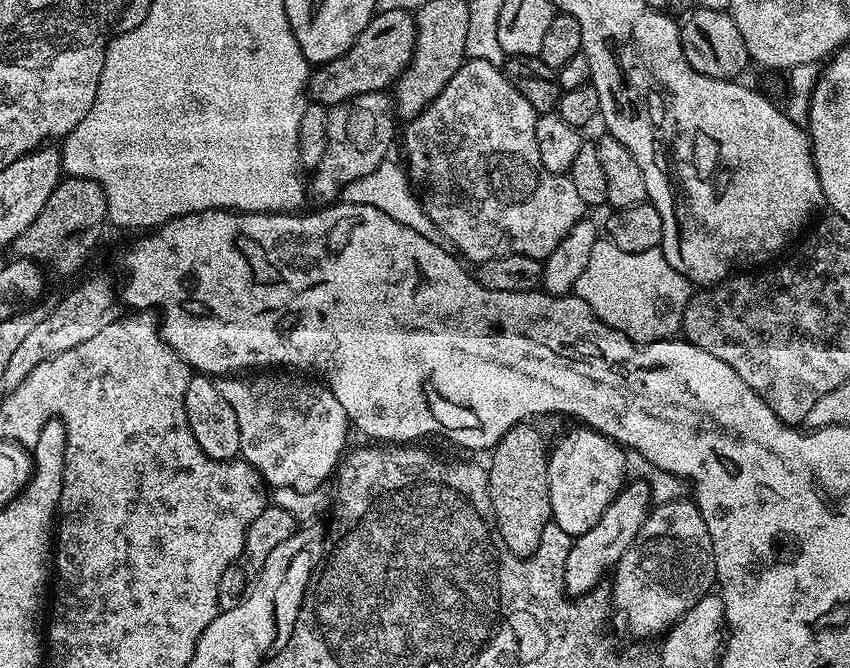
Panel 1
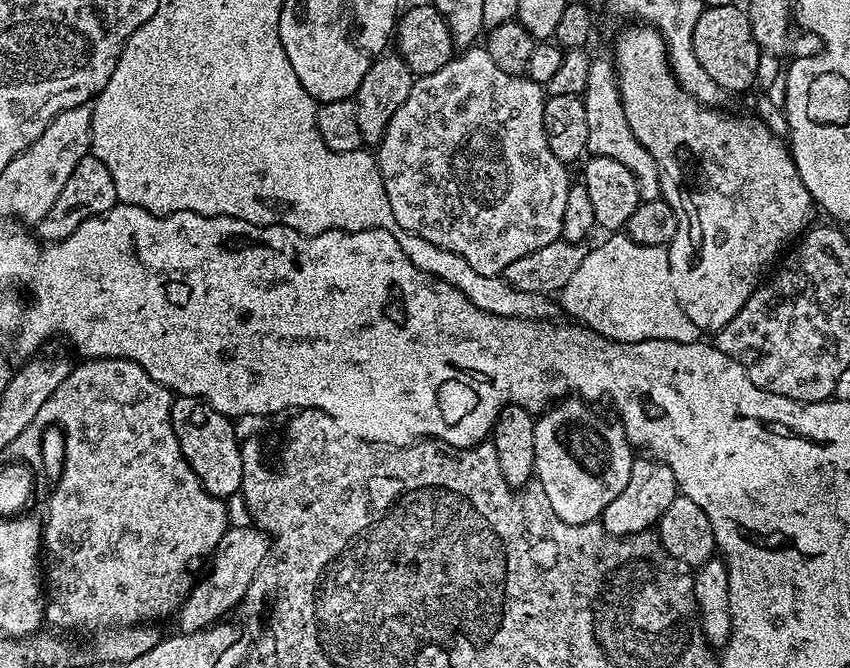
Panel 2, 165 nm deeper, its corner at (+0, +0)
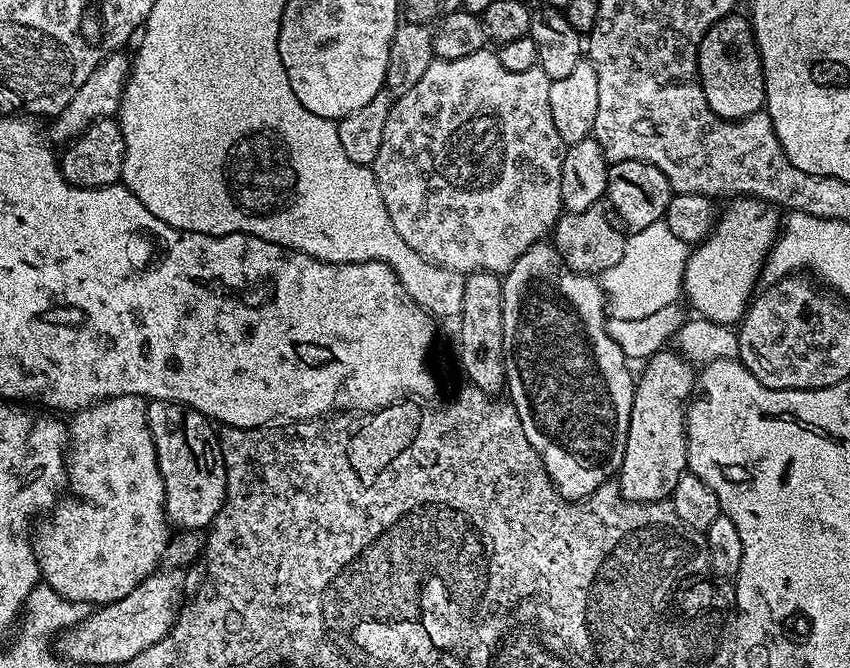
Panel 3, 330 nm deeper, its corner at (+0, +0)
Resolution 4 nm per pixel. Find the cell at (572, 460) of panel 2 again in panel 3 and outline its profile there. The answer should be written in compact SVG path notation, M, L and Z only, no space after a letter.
M541 242L530 246L514 266L510 266L503 273L500 281L502 286L502 342L504 343L504 378L506 381L507 399L516 407L518 418L522 422L522 430L526 430L526 438L530 438L530 446L542 458L546 474L552 480L552 484L558 490L560 496L568 500L584 500L598 486L609 483L619 473L622 466L622 458L626 450L626 434L630 426L630 410L632 409L632 393L634 391L634 372L630 367L627 356L622 354L618 342L610 338L606 330L606 301L604 289L600 286L599 279L583 272L572 272L564 267L560 261L560 255L556 253L556 245L551 242Z

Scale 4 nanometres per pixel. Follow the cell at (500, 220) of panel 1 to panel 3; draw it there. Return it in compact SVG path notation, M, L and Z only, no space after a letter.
M485 50L474 54L466 54L466 58L454 58L453 60L433 59L432 64L426 66L426 74L422 74L422 78L418 78L418 83L410 86L410 90L406 90L406 94L393 99L392 109L386 118L386 130L382 130L382 147L378 149L378 158L374 158L374 162L370 167L372 173L376 176L378 190L382 190L382 202L386 202L386 214L390 214L390 222L394 222L394 230L398 230L398 234L402 234L402 242L406 242L406 246L410 246L410 250L422 254L428 260L431 260L433 264L440 265L441 268L453 268L456 272L467 274L479 270L481 272L503 274L507 272L510 266L514 266L514 262L518 262L518 258L522 258L522 254L526 254L526 250L530 250L530 246L541 243L555 229L556 221L560 219L564 206L562 202L562 162L564 161L566 146L562 142L562 138L558 138L558 129L554 126L554 118L550 114L551 85L552 81L548 79L548 75L538 66L530 70L506 70L506 66L502 66L499 55L495 51Z

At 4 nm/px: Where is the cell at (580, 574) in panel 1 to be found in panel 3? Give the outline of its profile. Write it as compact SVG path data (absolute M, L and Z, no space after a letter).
M661 350L648 357L643 365L644 373L639 373L632 393L630 426L626 434L626 450L618 473L620 493L635 504L655 504L657 500L668 500L678 478L688 467L688 430L684 426L686 405L698 384L698 372L679 352Z

